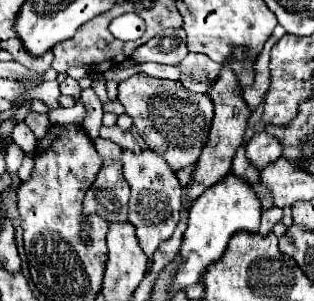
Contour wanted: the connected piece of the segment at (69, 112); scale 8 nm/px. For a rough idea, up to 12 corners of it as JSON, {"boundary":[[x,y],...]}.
{"boundary":[[84,105],[58,107],[48,112],[52,125],[56,123],[81,124]]}

